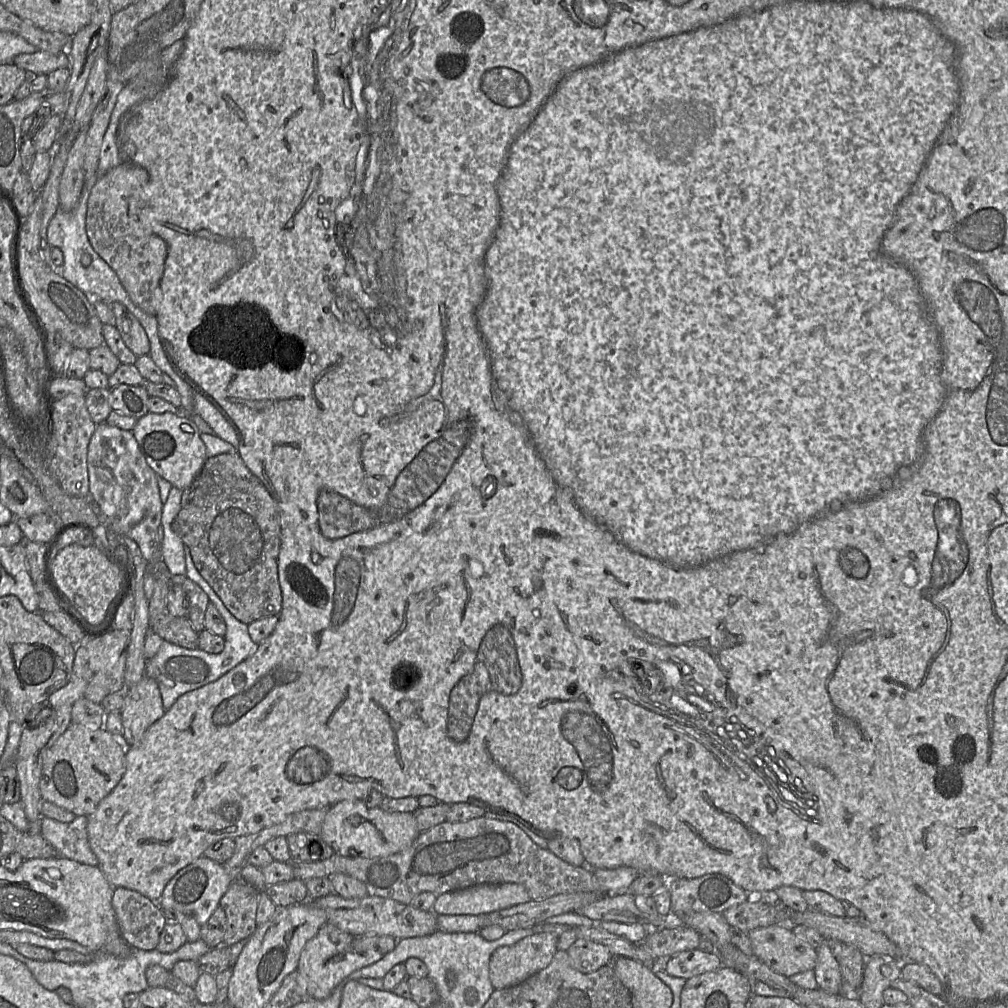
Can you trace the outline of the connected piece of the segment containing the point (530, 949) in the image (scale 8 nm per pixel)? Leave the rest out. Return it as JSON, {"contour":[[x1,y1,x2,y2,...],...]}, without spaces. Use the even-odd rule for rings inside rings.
{"contour":[[538,932,517,943,498,947,491,955,489,978,494,989,516,986,546,968,552,961,559,936]]}

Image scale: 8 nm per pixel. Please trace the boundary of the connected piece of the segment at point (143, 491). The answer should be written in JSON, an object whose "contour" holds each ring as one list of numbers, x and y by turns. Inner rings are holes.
{"contour":[[106,423,97,424,88,445,87,466,90,498,105,515,105,524,101,525,133,539,150,561,155,552,161,550,164,502,160,497,158,475,147,464,132,432]]}

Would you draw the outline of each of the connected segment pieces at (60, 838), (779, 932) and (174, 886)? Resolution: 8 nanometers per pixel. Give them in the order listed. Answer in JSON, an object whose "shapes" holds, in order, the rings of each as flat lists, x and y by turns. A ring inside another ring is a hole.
{"shapes":[[[77,816,70,823,42,817,41,834,55,848,57,856,99,866,88,837,88,816]],[[770,925,748,932,754,956,772,971,790,978,809,970,814,970,817,953,808,942,796,936,790,925]],[[201,856,180,869,169,880,158,901,159,906,164,913,181,912,192,916,202,926,218,908,220,899,234,880,222,864]]]}

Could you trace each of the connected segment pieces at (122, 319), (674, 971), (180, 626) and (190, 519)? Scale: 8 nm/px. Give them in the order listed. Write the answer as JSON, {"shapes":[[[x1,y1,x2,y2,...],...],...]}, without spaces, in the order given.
{"shapes":[[[121,303,111,304,119,331,125,345,137,356,145,356,150,353,148,336,138,319]],[[698,948,679,952,667,958,665,971,668,975,689,979,716,970,722,966,714,953,706,953]],[[164,610,160,615,150,617,150,630,175,645,191,650,199,649,199,634,188,617,175,617]],[[234,452,207,458,190,488,190,500,172,526,184,546,189,547,197,571,239,621,249,625,264,617,279,616,283,600,278,577,280,511,264,484]]]}

